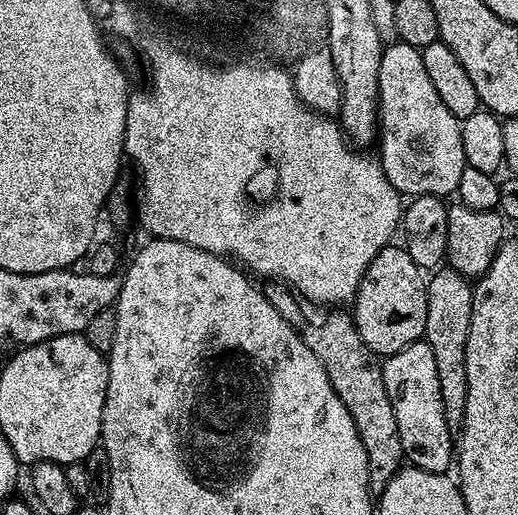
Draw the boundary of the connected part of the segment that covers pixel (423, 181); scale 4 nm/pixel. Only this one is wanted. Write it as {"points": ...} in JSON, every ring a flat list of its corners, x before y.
{"points":[[393,42,382,51,379,62,377,102,379,105,379,145,381,144,379,163,394,190,400,192,405,198,452,197,459,186,459,177,463,175,463,170,467,166,461,141,461,126,451,114,451,110,443,106,443,101,439,98,435,86,431,86,431,77,427,75,427,69,423,66,421,49,410,44]]}

